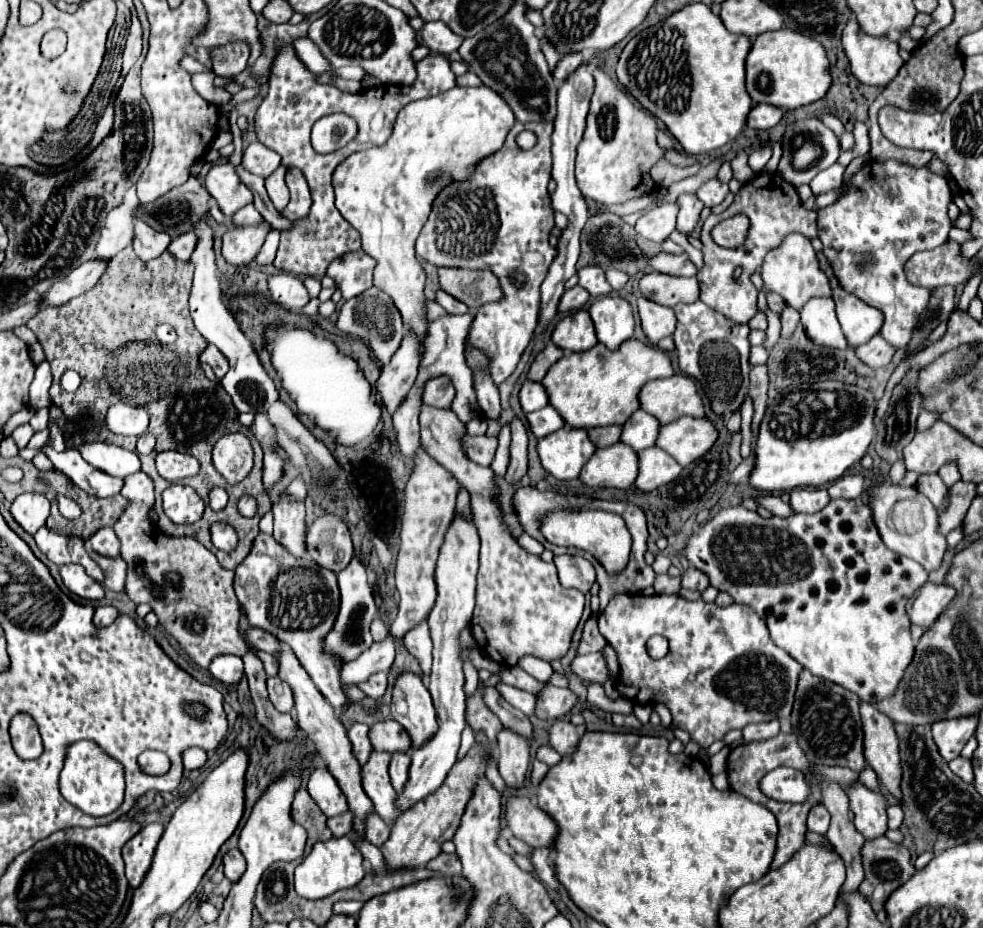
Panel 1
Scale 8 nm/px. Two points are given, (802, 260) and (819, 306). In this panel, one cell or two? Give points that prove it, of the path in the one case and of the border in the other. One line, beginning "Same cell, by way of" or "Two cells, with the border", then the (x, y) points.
Two cells, with the border (799, 310), (811, 298), (831, 296)

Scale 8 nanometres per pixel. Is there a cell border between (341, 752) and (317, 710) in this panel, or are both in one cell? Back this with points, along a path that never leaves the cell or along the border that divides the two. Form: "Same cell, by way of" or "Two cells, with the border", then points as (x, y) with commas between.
Same cell, by way of (337, 731)

